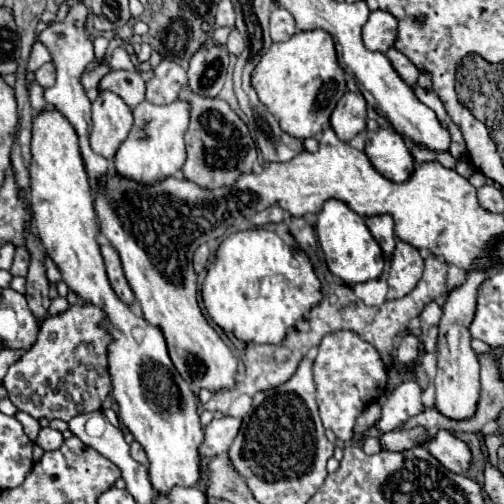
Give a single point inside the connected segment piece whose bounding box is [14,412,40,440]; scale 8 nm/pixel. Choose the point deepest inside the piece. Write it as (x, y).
(31, 426)

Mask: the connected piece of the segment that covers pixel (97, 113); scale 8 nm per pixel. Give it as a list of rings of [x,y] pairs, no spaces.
[[[102,90],[92,102],[92,150],[104,158],[112,158],[118,146],[126,140],[130,128],[132,112],[126,102],[118,94]]]

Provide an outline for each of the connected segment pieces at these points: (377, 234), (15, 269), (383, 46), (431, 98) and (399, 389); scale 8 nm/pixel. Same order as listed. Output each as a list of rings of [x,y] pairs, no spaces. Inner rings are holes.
[[[376,214],[376,216],[366,216],[364,218],[372,236],[378,240],[380,248],[384,250],[386,256],[392,256],[394,252],[394,220],[388,214]]]
[[[16,248],[16,256],[14,256],[14,264],[8,270],[12,276],[26,276],[28,274],[28,266],[30,266],[30,254],[26,248]]]
[[[376,10],[370,14],[368,22],[362,28],[362,40],[368,50],[386,52],[388,48],[394,46],[396,32],[398,32],[396,18],[390,12]]]
[[[414,84],[414,94],[416,94],[416,98],[418,98],[422,104],[426,104],[428,108],[432,108],[432,110],[436,112],[436,116],[440,118],[440,122],[446,126],[446,118],[448,118],[448,116],[446,116],[446,110],[444,110],[440,98],[438,98],[432,90],[422,88],[420,84]]]
[[[414,380],[402,382],[394,390],[384,392],[376,404],[380,406],[380,420],[376,422],[376,428],[382,432],[390,432],[394,428],[400,428],[410,416],[424,410],[420,402],[420,386]]]

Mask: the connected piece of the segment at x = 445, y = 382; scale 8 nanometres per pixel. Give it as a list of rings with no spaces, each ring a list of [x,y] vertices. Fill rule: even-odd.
[[[468,272],[468,280],[450,292],[444,314],[440,320],[440,336],[438,336],[438,372],[434,378],[436,386],[436,406],[438,410],[454,420],[470,418],[476,412],[476,402],[480,394],[480,382],[478,382],[478,358],[470,346],[470,322],[474,318],[476,310],[476,290],[484,282],[484,272]]]

